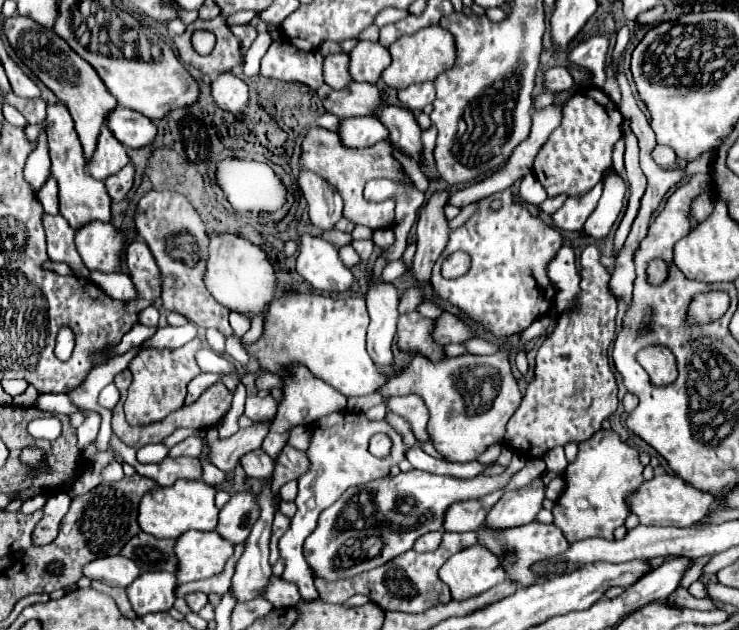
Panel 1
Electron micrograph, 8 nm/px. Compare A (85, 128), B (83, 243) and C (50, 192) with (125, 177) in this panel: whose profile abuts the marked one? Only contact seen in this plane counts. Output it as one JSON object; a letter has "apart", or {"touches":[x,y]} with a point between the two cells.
{"A":"apart","B":"apart","C":"apart"}

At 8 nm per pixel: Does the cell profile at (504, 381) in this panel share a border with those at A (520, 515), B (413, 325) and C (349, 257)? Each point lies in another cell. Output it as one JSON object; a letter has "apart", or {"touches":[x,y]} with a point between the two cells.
{"A":"apart","B":{"touches":[429,358]},"C":"apart"}

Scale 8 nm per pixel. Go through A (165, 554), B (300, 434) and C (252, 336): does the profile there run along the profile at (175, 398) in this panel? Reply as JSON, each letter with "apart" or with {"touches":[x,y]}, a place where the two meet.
{"A":"apart","B":"apart","C":"apart"}

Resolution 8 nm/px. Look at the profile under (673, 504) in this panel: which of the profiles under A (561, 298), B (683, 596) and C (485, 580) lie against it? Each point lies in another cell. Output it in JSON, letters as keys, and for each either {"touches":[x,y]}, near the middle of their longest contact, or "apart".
{"A":"apart","B":"apart","C":"apart"}

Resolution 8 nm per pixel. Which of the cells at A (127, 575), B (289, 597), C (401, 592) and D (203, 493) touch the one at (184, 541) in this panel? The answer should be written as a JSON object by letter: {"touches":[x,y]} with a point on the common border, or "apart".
{"A":"apart","B":"apart","C":"apart","D":{"touches":[196,530]}}

